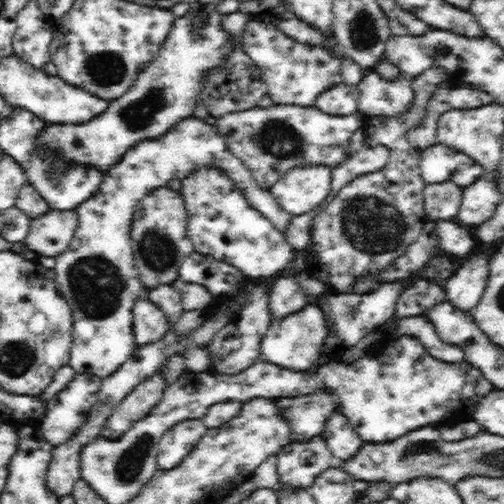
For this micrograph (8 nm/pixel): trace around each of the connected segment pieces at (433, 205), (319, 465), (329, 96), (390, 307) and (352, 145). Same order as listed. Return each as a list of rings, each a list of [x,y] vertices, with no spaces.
[[[446,181],[427,185],[423,192],[425,213],[430,221],[455,220],[463,199],[464,187]]]
[[[320,435],[306,443],[292,442],[276,455],[279,488],[309,489],[320,474],[338,464]]]
[[[334,84],[318,96],[314,107],[336,116],[359,113],[359,84]]]
[[[403,281],[384,282],[374,291],[367,294],[331,294],[331,316],[334,319],[335,332],[344,348],[358,344],[366,334],[380,329],[388,320],[395,316],[395,306],[399,296],[404,292]]]
[[[362,128],[352,136],[348,145],[348,158],[342,164],[332,167],[332,192],[336,194],[345,184],[361,174],[372,174],[388,164],[390,149],[383,144],[371,146]]]

